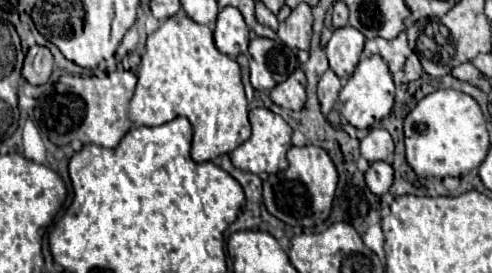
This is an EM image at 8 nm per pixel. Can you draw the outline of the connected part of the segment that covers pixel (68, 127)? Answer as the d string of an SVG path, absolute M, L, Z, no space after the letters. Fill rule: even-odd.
M119 44L112 56L100 62L101 66L107 66L105 68L113 72L104 73L100 69L94 69L91 71L96 76L90 76L90 78L76 76L76 86L56 82L52 84L50 90L38 96L40 118L48 130L50 142L62 146L62 144L70 144L72 140L80 140L82 144L98 144L104 148L116 148L120 144L122 136L132 126L128 118L128 100L132 98L134 86L136 86L136 76L132 72L126 72L121 64L128 53L130 52L120 52ZM103 75L106 75L106 78L98 78Z

